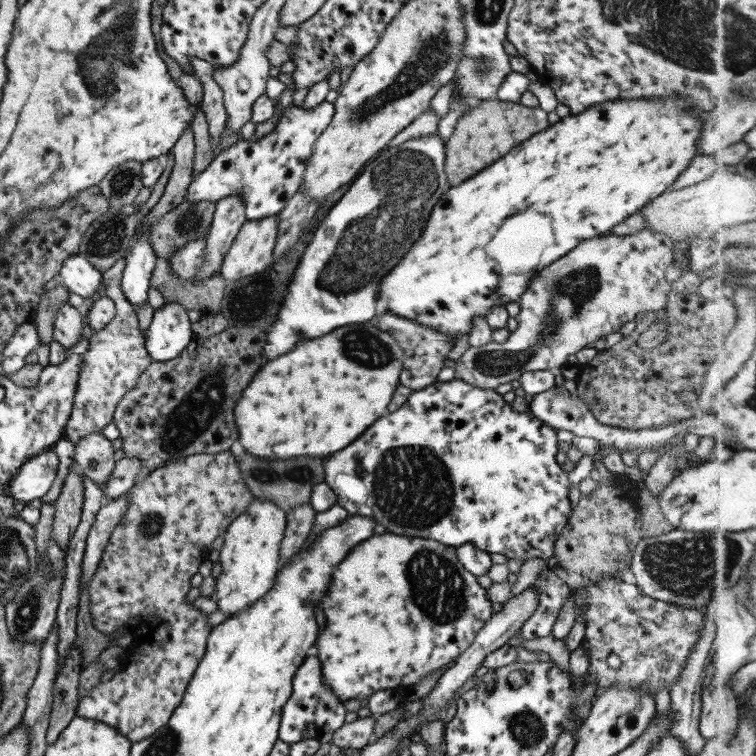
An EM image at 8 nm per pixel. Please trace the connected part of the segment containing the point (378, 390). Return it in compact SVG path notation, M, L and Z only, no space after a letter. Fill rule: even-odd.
M371 322L345 325L321 338L299 342L289 354L260 367L259 376L251 377L249 386L241 392L233 409L236 448L272 462L297 456L326 457L325 454L345 448L375 420L388 414L387 406L399 385L403 359L403 349L397 341Z

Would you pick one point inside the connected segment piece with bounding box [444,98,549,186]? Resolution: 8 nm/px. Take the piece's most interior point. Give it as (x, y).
(489, 129)

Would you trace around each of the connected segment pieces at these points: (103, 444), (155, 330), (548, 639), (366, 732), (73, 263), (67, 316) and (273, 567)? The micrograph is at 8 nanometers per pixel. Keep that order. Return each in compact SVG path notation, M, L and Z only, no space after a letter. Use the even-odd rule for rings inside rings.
M100 433L89 434L74 446L73 462L82 476L88 476L95 484L99 485L103 491L103 484L110 478L114 467L113 448L111 441L103 437Z
M165 301L160 308L152 311L150 324L144 330L144 347L153 361L171 360L182 352L192 338L187 311L176 302Z
M515 634L509 637L507 643L512 647L523 648L529 652L547 653L559 670L568 670L569 651L565 649L562 640L554 639L550 634L533 640L525 640L519 634Z
M371 714L365 718L357 717L355 720L340 726L335 732L325 736L322 740L331 743L332 751L340 748L361 749L373 736L373 725L376 723L376 715Z
M78 253L68 256L59 269L57 280L66 286L69 292L82 296L84 299L93 296L102 282L102 273L93 268Z
M64 302L54 314L52 340L61 344L67 352L77 344L82 328L84 328L83 315L69 303Z
M258 497L249 502L243 514L228 524L221 536L223 546L218 551L219 573L215 578L215 595L211 596L216 600L217 611L223 611L226 618L252 605L271 588L279 567L278 552L285 525L285 512Z

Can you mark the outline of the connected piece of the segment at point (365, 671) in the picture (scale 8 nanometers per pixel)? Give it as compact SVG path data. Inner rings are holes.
M381 534L381 536L371 536L365 542L357 544L335 568L333 578L331 578L331 586L327 590L327 596L323 600L333 600L333 610L327 610L327 626L323 628L321 636L316 638L315 645L317 655L315 655L321 663L322 681L333 691L333 694L342 700L367 698L373 692L383 689L393 689L401 687L409 689L411 685L417 684L421 678L425 678L430 672L435 672L455 656L465 651L474 640L476 632L485 624L485 621L492 615L490 611L490 603L486 597L486 590L475 580L470 572L463 568L455 554L455 548L450 547L436 540L419 538L409 538L409 536L395 536L395 534Z

